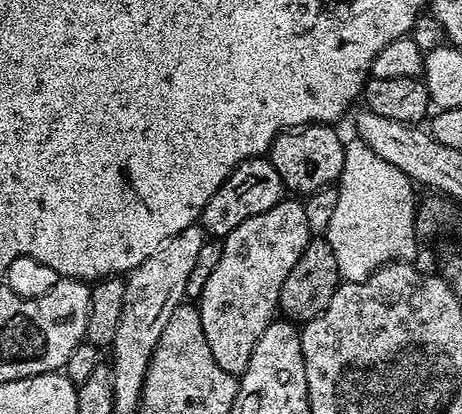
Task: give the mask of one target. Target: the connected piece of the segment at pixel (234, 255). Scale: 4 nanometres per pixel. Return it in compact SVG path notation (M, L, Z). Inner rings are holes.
M285 197L274 209L266 209L266 213L258 213L258 217L250 217L238 225L229 235L223 236L222 257L206 280L206 289L202 289L198 300L198 310L202 317L202 333L206 333L206 345L210 345L210 353L214 353L214 361L226 369L226 373L234 376L244 374L246 365L250 365L250 357L254 353L254 345L258 345L258 337L274 321L272 314L277 314L282 293L282 281L286 281L286 273L298 265L298 257L302 257L302 249L306 249L310 232L306 225L306 209L303 202L296 197Z

